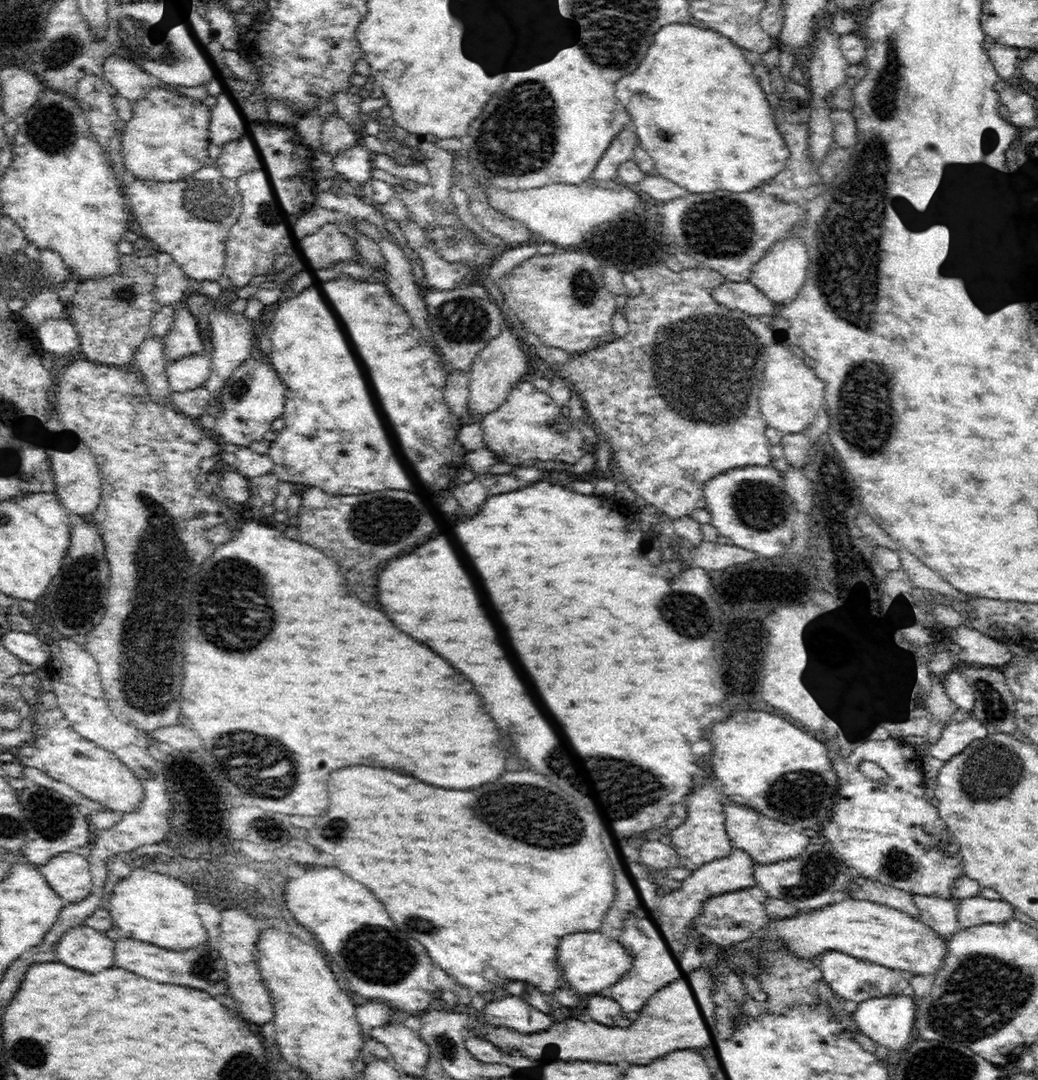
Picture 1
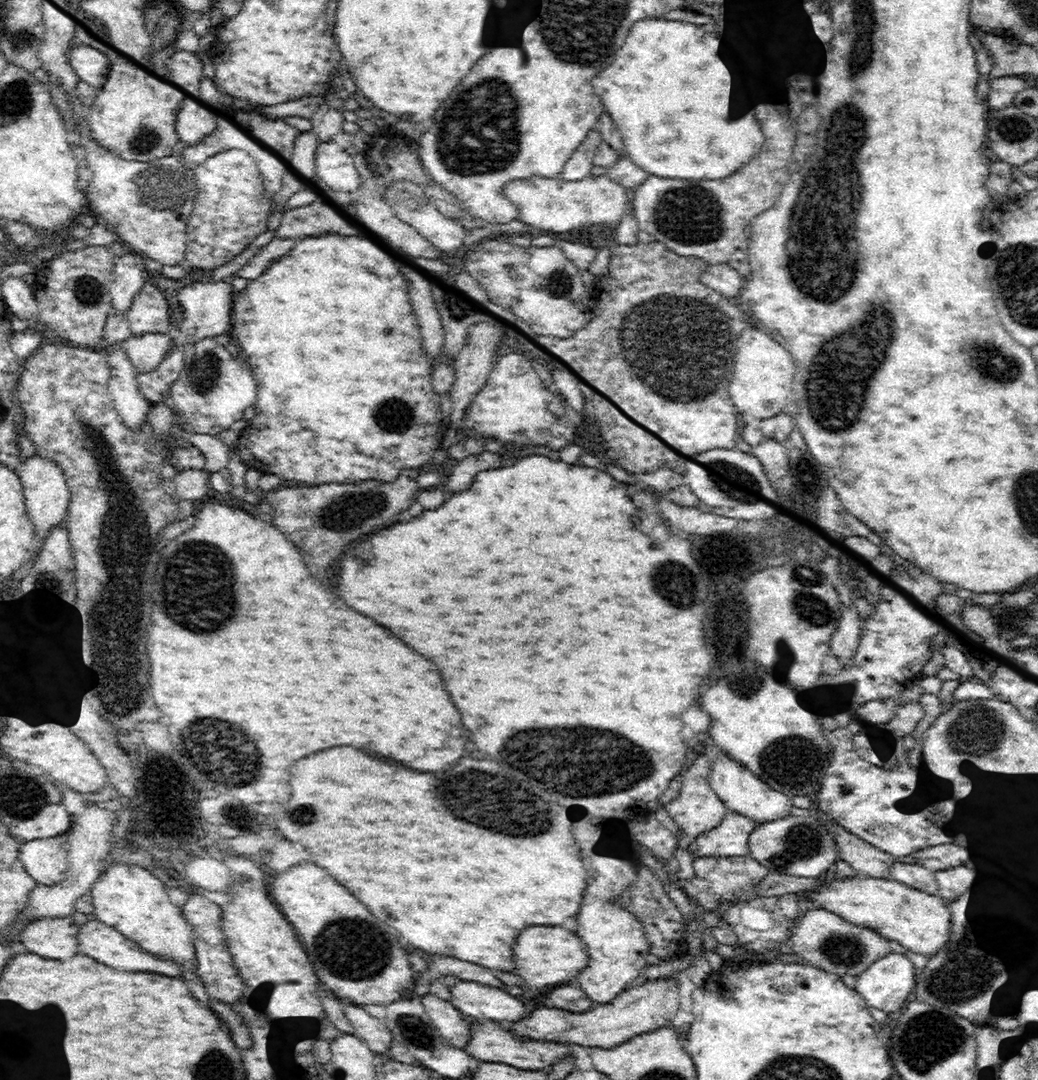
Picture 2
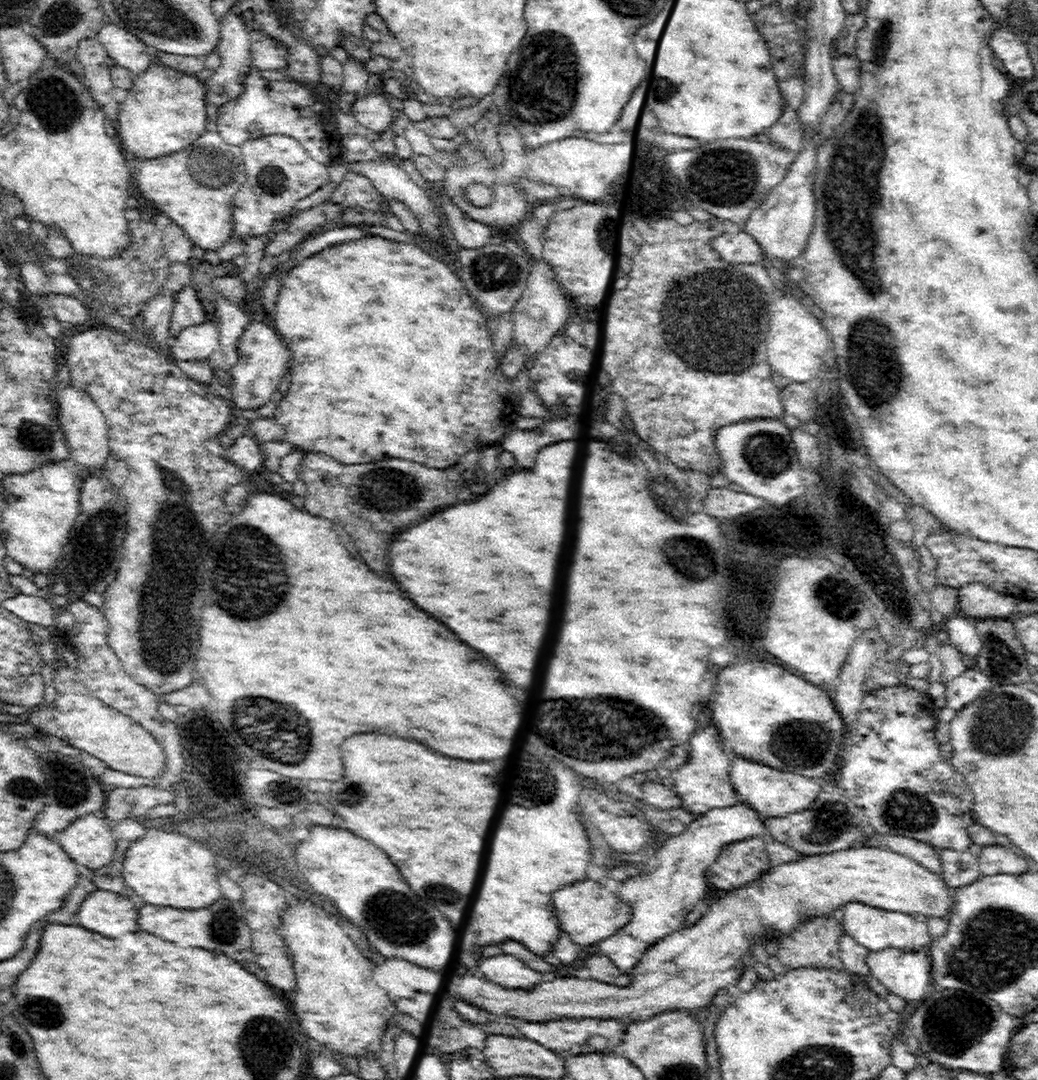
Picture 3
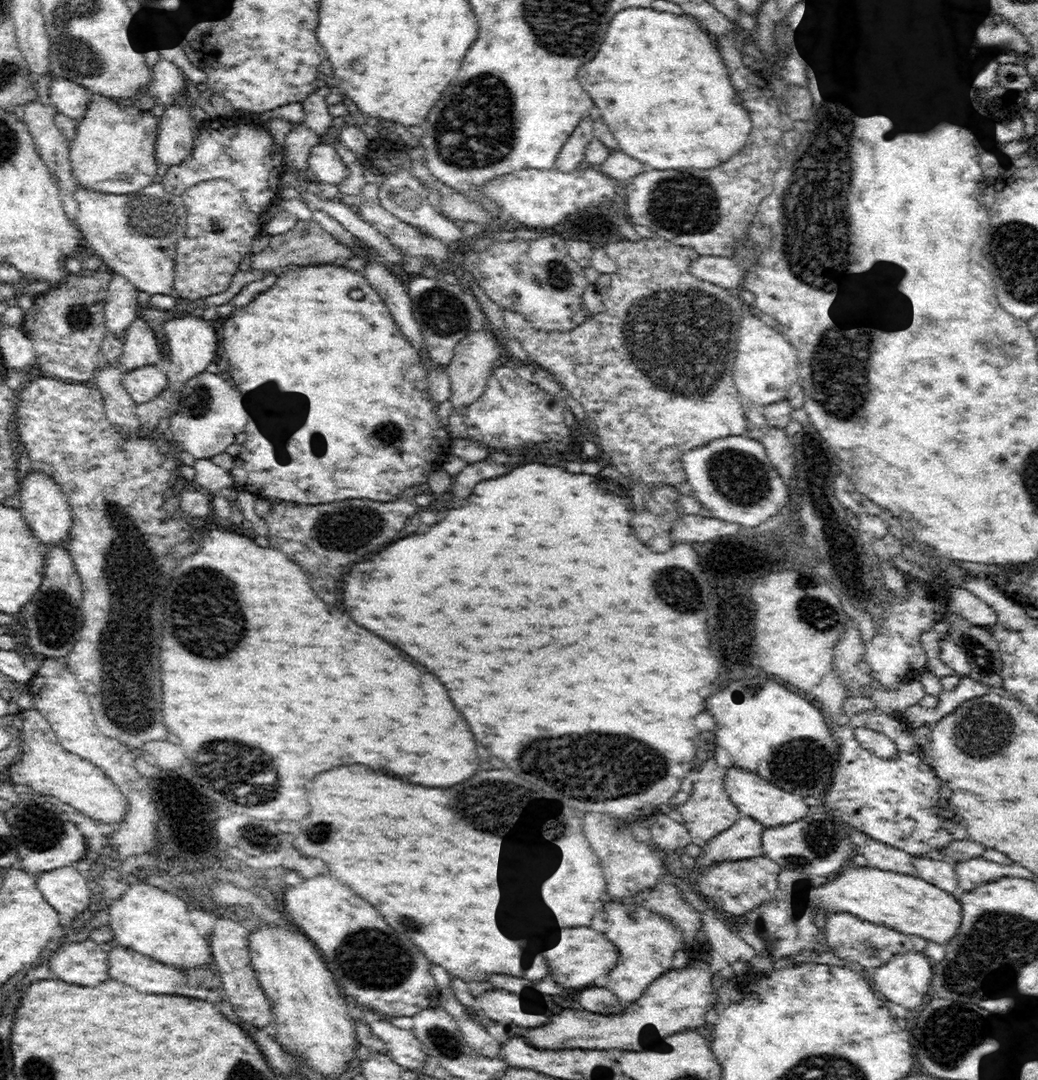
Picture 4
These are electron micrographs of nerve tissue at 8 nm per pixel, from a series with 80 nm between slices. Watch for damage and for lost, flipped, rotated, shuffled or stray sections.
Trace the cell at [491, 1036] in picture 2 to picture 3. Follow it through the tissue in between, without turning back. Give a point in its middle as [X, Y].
[568, 1037]

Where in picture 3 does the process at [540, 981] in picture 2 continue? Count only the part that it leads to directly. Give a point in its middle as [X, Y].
[587, 912]

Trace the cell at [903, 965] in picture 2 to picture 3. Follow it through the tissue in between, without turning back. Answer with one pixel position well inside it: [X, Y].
[904, 973]

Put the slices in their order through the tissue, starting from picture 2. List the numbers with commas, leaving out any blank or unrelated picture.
2, 4, 1, 3

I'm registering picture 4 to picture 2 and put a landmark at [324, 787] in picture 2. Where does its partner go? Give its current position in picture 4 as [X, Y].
[339, 803]

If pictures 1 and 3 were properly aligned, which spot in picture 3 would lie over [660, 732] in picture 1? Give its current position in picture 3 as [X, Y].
[661, 674]

